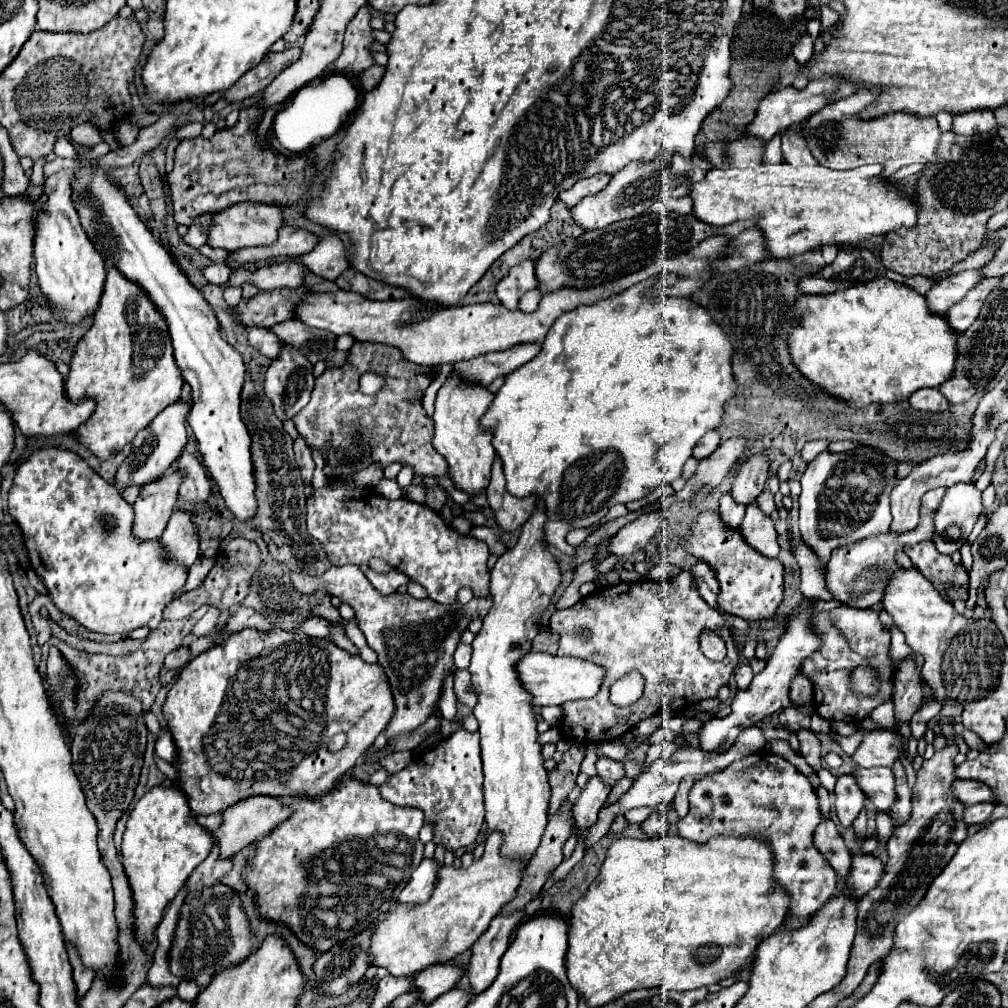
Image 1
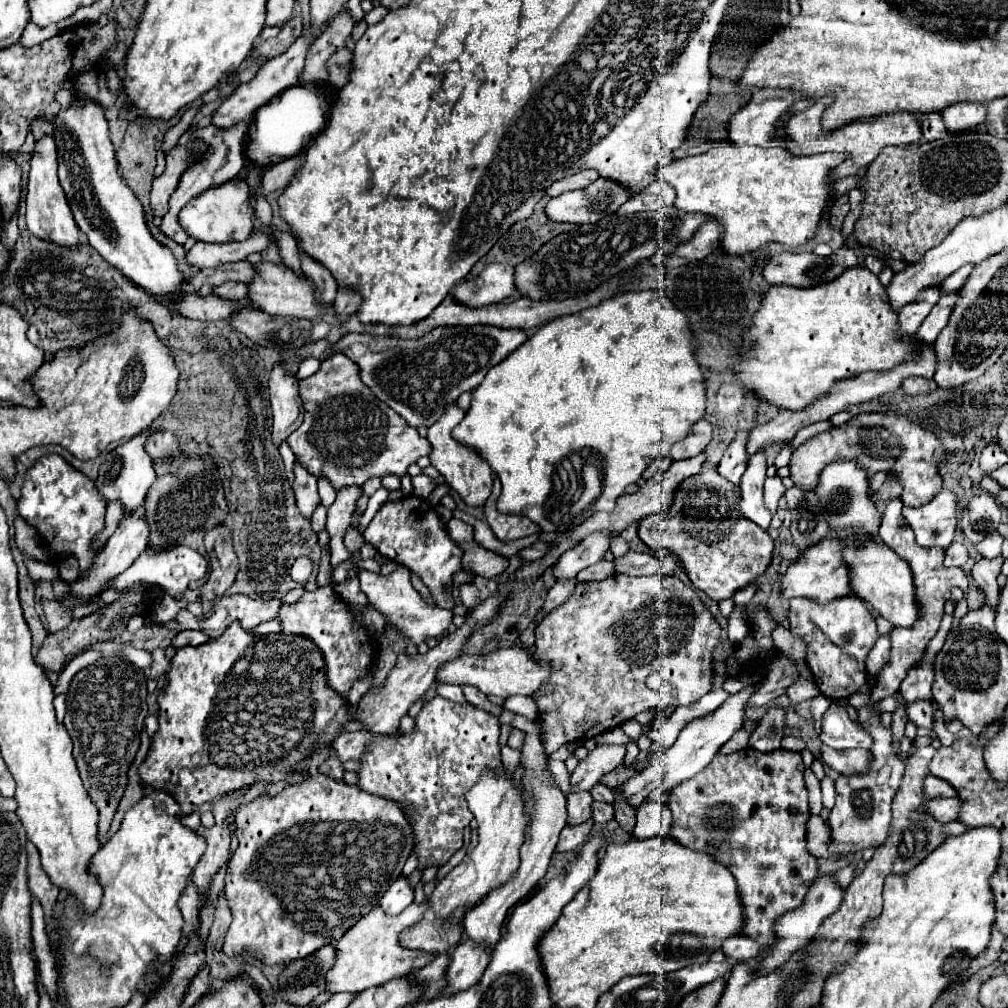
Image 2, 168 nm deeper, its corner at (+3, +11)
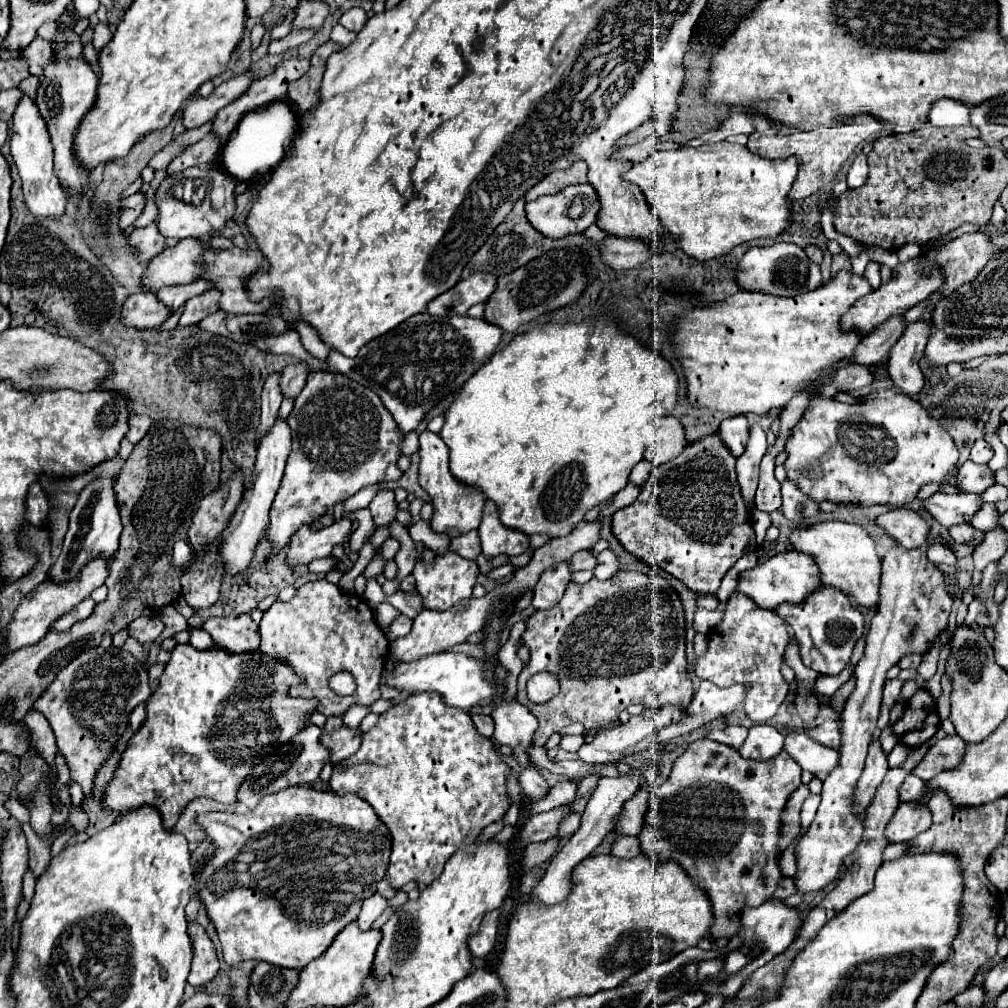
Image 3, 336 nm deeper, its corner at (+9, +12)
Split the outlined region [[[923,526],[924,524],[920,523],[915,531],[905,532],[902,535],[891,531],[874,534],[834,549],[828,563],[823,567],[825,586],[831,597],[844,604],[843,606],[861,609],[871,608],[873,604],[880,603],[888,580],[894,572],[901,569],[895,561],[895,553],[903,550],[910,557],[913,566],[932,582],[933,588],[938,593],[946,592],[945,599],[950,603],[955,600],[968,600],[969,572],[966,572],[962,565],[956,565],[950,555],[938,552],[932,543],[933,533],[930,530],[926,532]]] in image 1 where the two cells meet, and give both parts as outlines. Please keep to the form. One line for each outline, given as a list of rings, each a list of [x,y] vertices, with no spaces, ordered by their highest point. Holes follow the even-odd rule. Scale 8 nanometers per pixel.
[[[920,523],[915,531],[905,532],[902,535],[891,533],[891,531],[874,534],[834,549],[828,563],[823,567],[825,586],[831,597],[844,604],[843,606],[861,609],[871,608],[873,604],[880,603],[888,580],[894,572],[901,569],[895,561],[895,553],[904,550],[908,545],[925,540],[932,541],[933,533],[930,530],[926,532],[923,526],[924,524]]]
[[[925,540],[908,545],[903,552],[910,557],[913,566],[921,575],[932,582],[938,593],[946,592],[945,599],[950,603],[955,600],[968,600],[969,572],[962,565],[956,565],[950,555],[938,552],[932,541]]]

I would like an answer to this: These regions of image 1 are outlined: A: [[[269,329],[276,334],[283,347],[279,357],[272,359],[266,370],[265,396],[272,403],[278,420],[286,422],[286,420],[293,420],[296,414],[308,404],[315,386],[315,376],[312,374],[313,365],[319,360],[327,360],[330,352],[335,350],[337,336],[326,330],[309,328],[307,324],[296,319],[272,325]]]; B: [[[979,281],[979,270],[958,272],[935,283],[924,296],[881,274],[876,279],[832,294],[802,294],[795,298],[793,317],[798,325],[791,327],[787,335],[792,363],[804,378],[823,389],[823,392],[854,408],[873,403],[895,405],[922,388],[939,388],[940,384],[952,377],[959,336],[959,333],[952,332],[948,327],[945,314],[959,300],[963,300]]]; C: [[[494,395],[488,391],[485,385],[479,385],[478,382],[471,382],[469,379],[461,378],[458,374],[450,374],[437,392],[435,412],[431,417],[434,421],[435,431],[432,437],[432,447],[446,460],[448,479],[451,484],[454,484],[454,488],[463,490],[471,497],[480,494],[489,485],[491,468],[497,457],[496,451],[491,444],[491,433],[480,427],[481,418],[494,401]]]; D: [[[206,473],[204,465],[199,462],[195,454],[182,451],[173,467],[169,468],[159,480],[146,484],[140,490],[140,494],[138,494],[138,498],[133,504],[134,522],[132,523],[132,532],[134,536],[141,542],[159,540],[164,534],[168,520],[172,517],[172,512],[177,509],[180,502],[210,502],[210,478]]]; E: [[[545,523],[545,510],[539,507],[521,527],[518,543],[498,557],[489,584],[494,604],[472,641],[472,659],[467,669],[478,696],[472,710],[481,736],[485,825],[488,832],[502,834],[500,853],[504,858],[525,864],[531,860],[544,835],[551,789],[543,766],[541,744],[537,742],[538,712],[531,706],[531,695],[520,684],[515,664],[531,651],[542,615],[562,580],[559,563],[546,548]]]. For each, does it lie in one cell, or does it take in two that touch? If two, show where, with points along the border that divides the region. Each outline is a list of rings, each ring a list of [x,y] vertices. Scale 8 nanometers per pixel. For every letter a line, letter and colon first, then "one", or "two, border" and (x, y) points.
A: two, border (283, 346), (286, 345), (296, 349), (313, 364)
B: two, border (925, 296), (929, 311), (932, 314), (944, 316)
C: one
D: two, border (174, 465), (180, 475), (178, 486), (178, 498), (180, 501)
E: one

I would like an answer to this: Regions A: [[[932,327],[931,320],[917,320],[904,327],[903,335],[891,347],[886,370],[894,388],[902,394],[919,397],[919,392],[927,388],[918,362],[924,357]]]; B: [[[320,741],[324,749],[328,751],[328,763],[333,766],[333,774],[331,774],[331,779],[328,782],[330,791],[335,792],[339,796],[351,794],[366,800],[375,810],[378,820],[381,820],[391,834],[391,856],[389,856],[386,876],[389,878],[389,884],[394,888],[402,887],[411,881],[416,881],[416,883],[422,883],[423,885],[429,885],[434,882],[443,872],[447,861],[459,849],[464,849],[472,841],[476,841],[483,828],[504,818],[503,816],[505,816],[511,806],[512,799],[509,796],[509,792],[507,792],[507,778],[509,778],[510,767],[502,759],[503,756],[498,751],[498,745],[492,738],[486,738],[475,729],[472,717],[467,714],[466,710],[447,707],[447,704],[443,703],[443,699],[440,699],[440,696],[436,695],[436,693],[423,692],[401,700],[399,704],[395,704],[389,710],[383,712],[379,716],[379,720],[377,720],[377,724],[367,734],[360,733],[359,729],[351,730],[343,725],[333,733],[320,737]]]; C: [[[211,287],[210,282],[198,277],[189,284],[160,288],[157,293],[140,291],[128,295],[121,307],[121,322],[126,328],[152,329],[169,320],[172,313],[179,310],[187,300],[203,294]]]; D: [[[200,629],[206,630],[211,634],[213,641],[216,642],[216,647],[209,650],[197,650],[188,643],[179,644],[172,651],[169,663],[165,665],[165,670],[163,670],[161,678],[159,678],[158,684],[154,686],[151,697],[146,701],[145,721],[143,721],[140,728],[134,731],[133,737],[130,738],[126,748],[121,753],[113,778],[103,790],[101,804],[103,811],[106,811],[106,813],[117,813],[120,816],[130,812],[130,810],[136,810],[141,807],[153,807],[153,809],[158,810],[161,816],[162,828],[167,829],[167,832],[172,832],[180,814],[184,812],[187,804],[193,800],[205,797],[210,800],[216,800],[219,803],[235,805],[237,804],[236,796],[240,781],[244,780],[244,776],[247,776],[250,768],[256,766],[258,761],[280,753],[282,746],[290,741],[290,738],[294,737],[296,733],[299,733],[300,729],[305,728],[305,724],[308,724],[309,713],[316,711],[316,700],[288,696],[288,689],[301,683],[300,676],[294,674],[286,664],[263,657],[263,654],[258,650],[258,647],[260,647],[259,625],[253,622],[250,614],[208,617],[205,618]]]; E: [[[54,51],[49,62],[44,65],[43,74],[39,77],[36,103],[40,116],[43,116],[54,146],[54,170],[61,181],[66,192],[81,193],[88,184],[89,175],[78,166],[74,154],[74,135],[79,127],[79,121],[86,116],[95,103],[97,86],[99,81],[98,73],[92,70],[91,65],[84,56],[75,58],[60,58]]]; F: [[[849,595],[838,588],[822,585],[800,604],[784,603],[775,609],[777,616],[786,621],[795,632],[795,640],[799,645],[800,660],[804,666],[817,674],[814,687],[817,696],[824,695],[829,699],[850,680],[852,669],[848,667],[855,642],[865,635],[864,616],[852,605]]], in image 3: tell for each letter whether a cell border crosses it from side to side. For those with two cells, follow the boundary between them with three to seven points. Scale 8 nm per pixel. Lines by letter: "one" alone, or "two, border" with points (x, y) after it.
A: one
B: two, border (362, 734), (358, 750), (349, 758), (333, 767)
C: two, border (155, 293), (155, 297), (172, 312)
D: two, border (216, 647), (221, 647), (230, 653), (245, 653), (257, 650)
E: one
F: two, border (847, 667), (845, 666), (835, 674), (820, 674), (817, 676)

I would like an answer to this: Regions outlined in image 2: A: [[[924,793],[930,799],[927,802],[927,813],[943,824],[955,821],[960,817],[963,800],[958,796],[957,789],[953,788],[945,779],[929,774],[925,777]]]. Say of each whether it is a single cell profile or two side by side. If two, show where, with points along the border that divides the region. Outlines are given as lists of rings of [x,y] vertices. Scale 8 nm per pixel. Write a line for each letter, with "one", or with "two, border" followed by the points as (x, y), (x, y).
A: two, border (957, 796), (933, 797), (930, 799)

